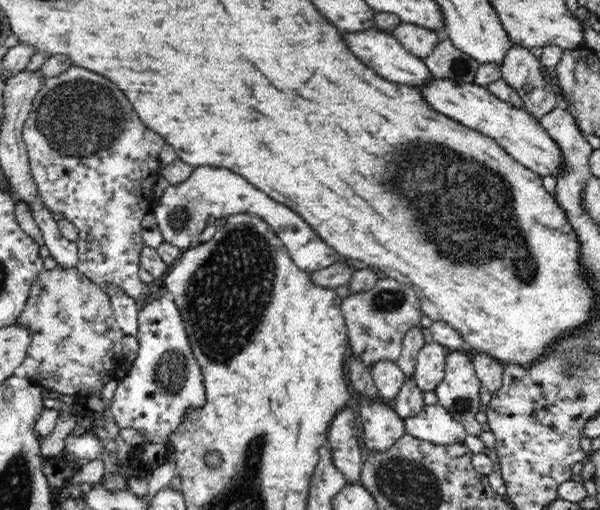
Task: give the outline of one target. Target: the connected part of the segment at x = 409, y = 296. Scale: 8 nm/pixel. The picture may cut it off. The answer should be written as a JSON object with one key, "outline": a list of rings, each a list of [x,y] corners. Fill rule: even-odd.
{"outline":[[[379,279],[376,285],[368,291],[352,293],[341,302],[346,327],[348,343],[352,357],[360,358],[360,362],[371,369],[379,361],[396,362],[403,348],[404,336],[412,328],[421,327],[423,311],[415,291],[406,284],[395,279]]]}

